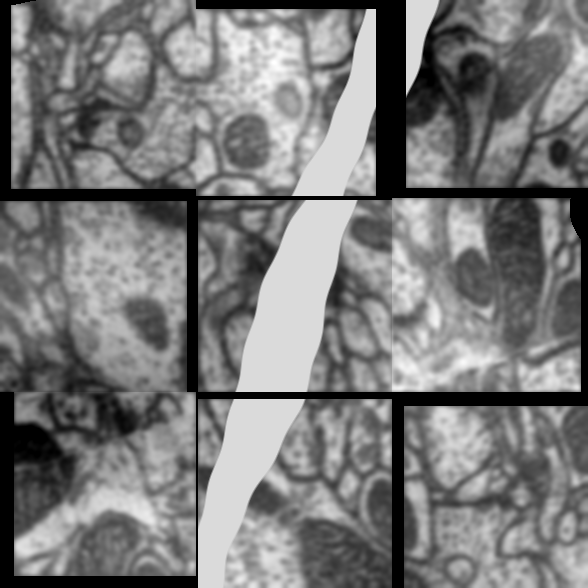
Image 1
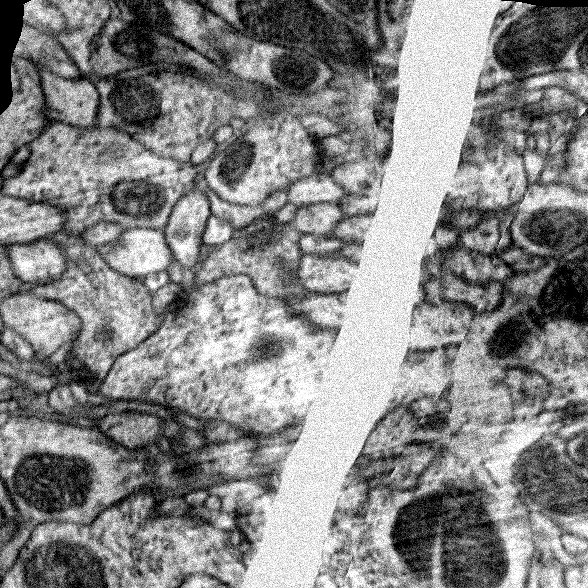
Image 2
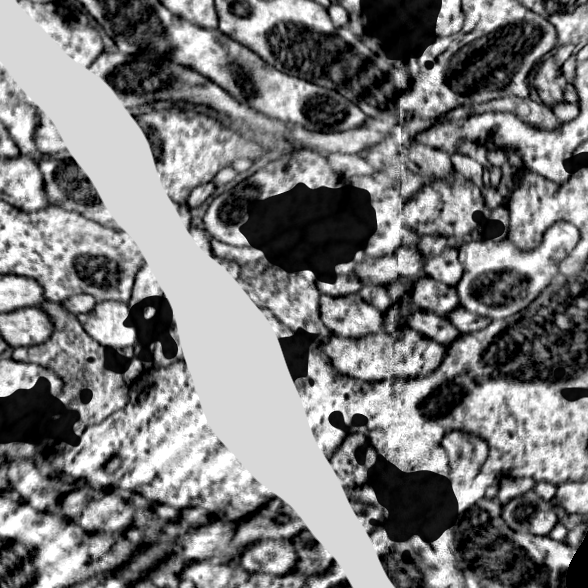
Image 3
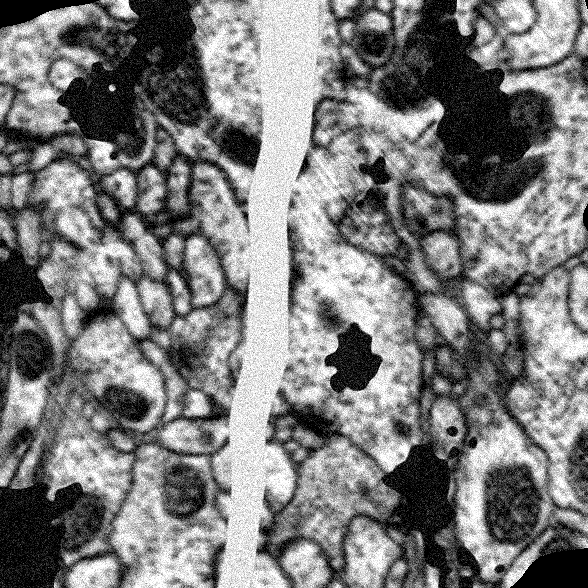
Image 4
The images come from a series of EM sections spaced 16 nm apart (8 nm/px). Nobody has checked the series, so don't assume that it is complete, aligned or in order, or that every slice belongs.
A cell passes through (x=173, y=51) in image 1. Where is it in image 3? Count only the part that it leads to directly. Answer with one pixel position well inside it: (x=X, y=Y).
(x=29, y=326)

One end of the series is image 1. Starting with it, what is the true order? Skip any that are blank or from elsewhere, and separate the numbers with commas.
1, 2, 4, 3

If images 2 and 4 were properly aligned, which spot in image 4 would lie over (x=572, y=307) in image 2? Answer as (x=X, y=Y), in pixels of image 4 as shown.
(x=192, y=92)

